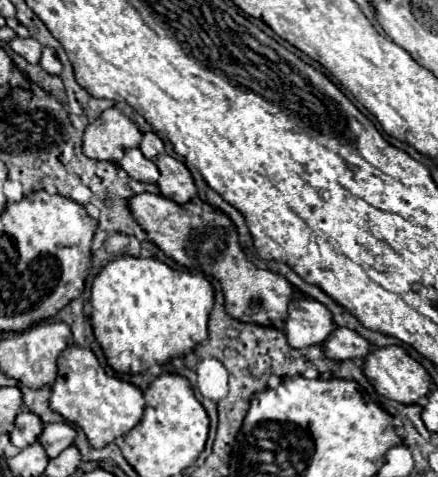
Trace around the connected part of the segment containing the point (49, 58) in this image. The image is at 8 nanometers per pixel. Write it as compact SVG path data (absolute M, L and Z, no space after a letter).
M43 48L43 56L41 56L41 62L39 64L41 64L41 68L45 72L49 72L53 76L59 76L61 74L61 68L63 68L53 48Z

